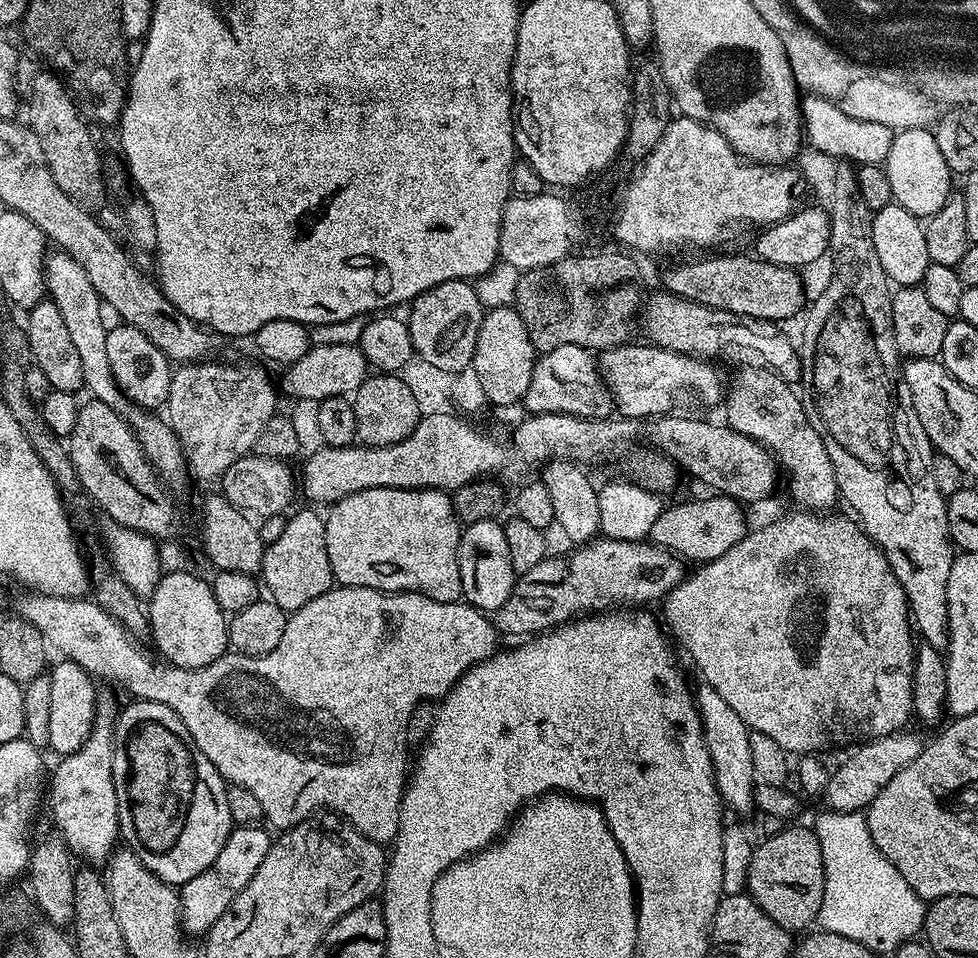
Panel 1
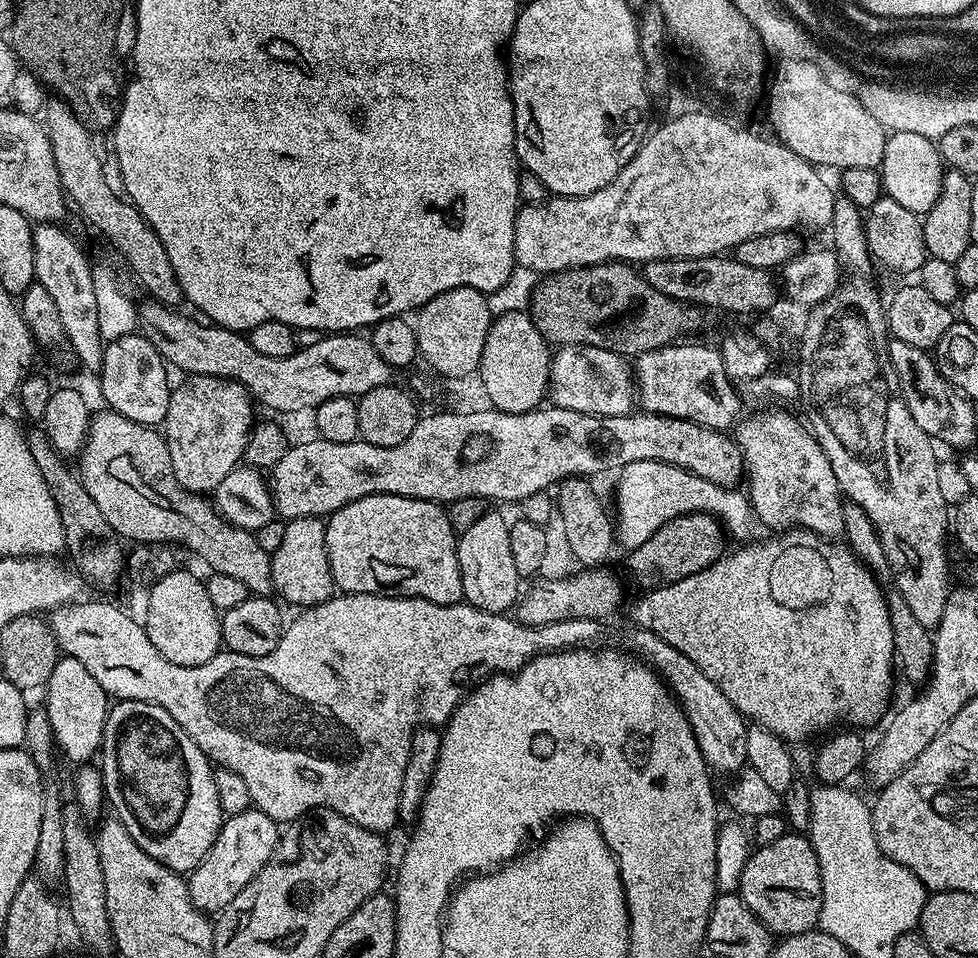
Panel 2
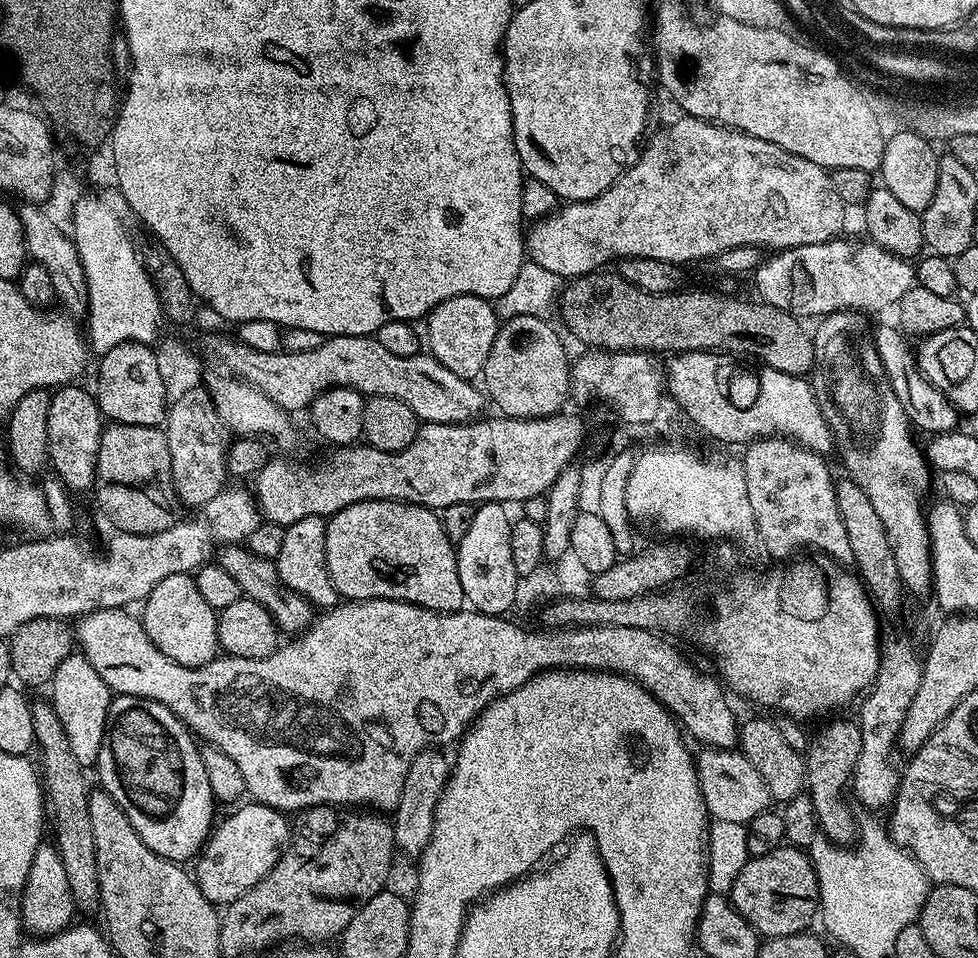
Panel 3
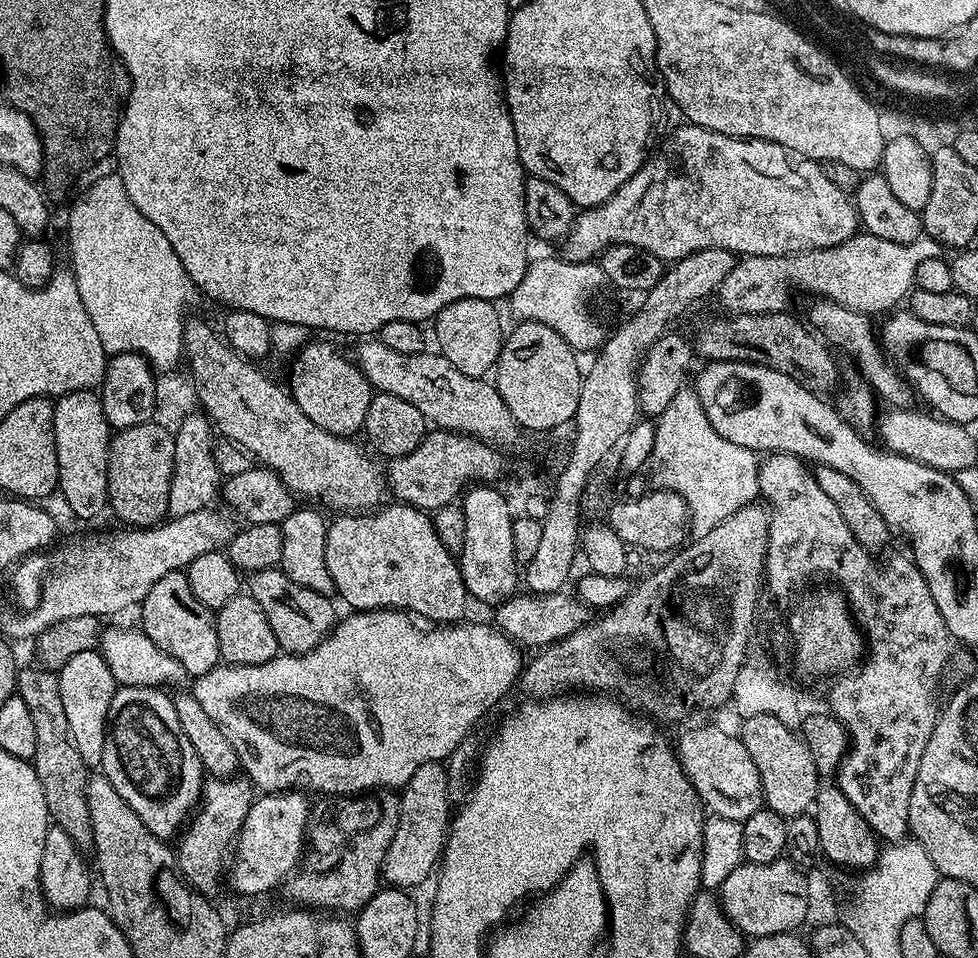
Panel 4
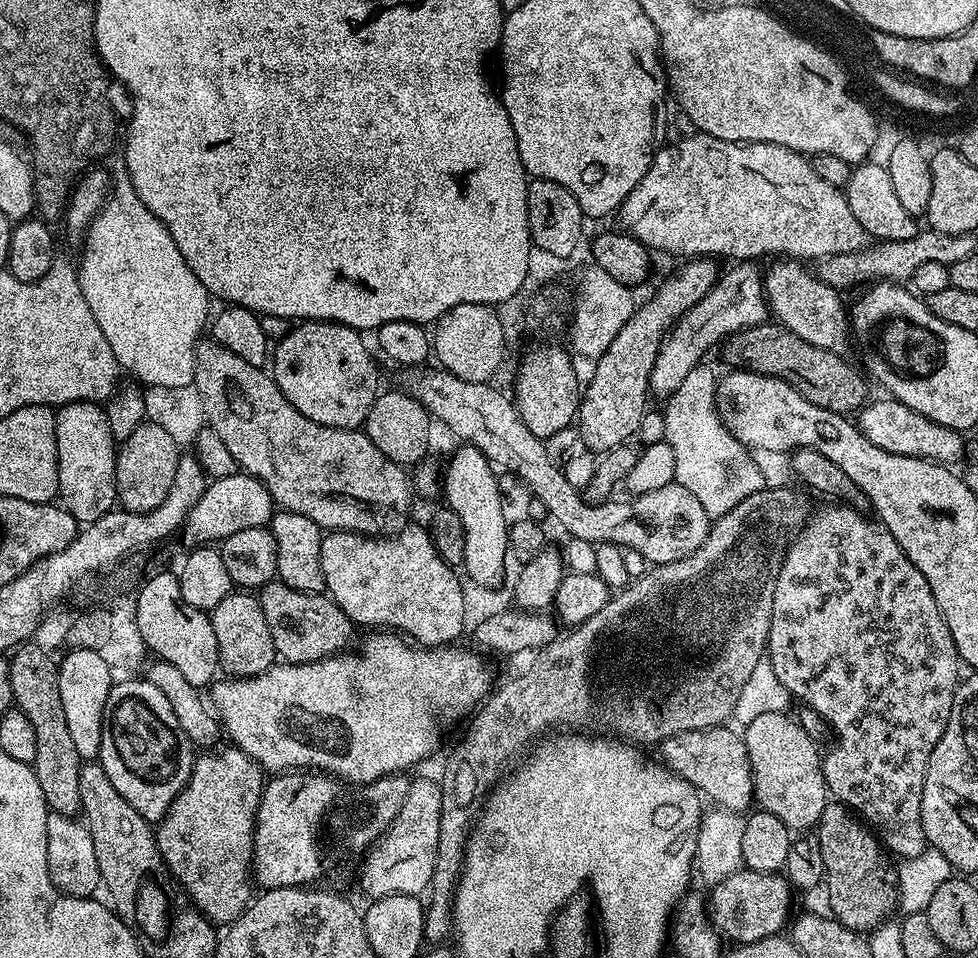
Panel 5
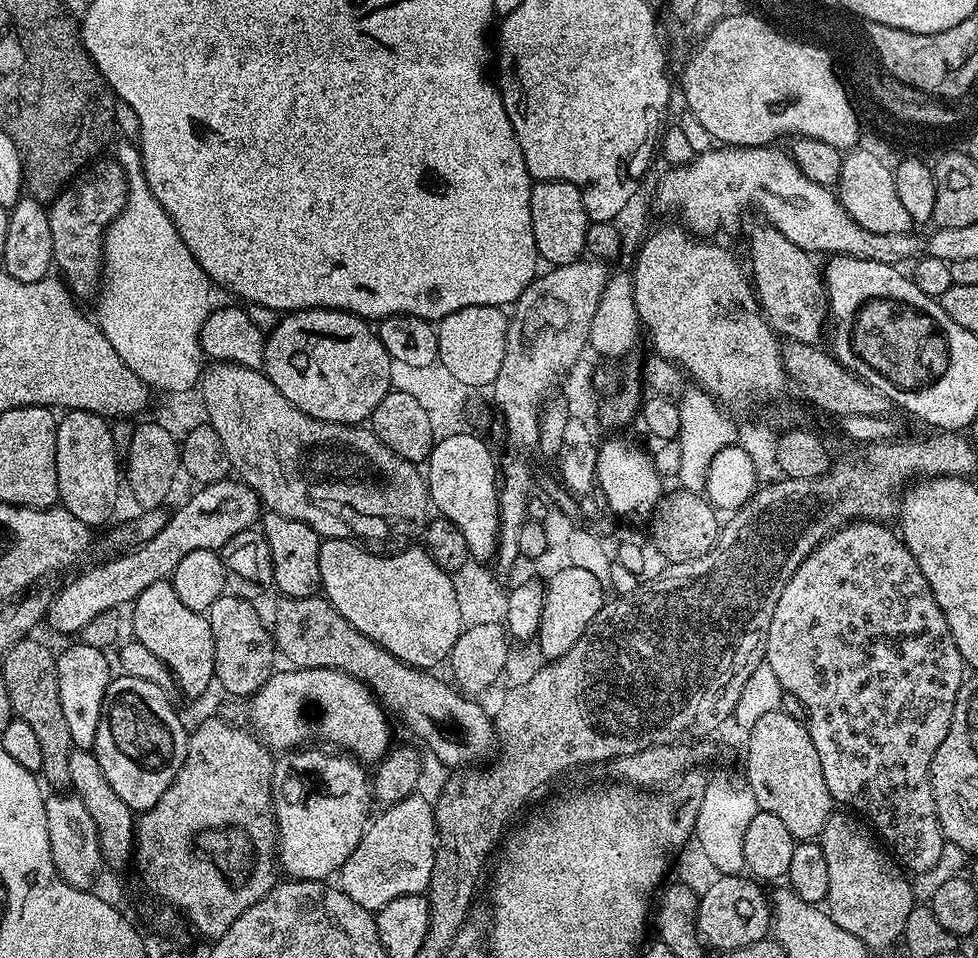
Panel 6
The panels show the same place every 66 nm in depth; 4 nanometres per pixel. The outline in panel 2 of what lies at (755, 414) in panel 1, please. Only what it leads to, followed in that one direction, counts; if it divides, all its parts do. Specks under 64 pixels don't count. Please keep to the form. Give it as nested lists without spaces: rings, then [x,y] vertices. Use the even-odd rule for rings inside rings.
[[[760,412],[757,416],[745,415],[735,425],[734,439],[740,446],[744,456],[746,469],[746,495],[751,501],[751,510],[755,519],[773,533],[791,532],[794,528],[805,528],[807,532],[817,532],[825,538],[836,538],[844,531],[842,510],[845,501],[838,486],[838,478],[834,474],[834,466],[830,466],[830,458],[822,450],[816,437],[806,427],[805,421],[788,412]]]

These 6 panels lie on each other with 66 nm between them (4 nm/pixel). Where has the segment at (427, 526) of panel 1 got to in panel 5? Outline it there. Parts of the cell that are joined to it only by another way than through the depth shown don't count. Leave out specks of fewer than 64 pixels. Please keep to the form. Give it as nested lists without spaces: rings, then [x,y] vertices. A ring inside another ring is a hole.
[[[427,527],[404,528],[397,536],[379,536],[358,532],[333,531],[329,531],[325,535],[322,542],[322,574],[324,575],[324,586],[327,595],[331,596],[333,602],[352,619],[353,625],[365,624],[368,630],[395,630],[397,633],[407,634],[417,645],[426,648],[448,646],[459,641],[456,639],[459,638],[460,631],[464,628],[464,588],[460,585],[459,578],[456,577],[458,575],[457,569],[451,568],[446,562],[442,562],[438,550],[434,550],[434,542]]]

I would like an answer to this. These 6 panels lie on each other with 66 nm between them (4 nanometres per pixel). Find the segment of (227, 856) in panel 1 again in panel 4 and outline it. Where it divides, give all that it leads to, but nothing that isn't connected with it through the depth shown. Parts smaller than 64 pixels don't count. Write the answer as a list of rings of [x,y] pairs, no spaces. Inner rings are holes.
[[[300,790],[257,795],[246,814],[246,822],[242,822],[242,830],[236,836],[230,867],[226,872],[226,884],[240,896],[260,896],[278,884],[283,885],[301,863],[302,853],[306,848],[309,811],[309,797]]]

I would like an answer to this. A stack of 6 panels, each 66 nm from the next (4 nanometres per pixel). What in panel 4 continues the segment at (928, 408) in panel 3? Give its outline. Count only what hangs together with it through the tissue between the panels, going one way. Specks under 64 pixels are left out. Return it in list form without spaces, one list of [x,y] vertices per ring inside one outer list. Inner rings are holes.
[[[817,299],[809,312],[807,323],[820,332],[821,337],[831,346],[842,350],[846,355],[852,356],[860,369],[864,370],[860,376],[863,383],[869,384],[881,401],[889,400],[893,409],[911,409],[914,402],[914,393],[911,384],[900,375],[895,364],[891,363],[887,355],[882,354],[878,341],[878,334],[874,332],[873,320],[867,313],[850,310],[841,304],[831,303],[828,300]]]

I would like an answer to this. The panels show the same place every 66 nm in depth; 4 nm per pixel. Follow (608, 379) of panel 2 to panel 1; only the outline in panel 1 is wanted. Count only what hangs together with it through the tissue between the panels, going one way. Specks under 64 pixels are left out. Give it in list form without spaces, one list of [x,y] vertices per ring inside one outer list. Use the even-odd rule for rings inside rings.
[[[558,346],[558,350],[543,353],[536,361],[522,404],[532,414],[570,414],[586,420],[608,418],[614,412],[612,394],[598,375],[593,353],[582,346]]]

